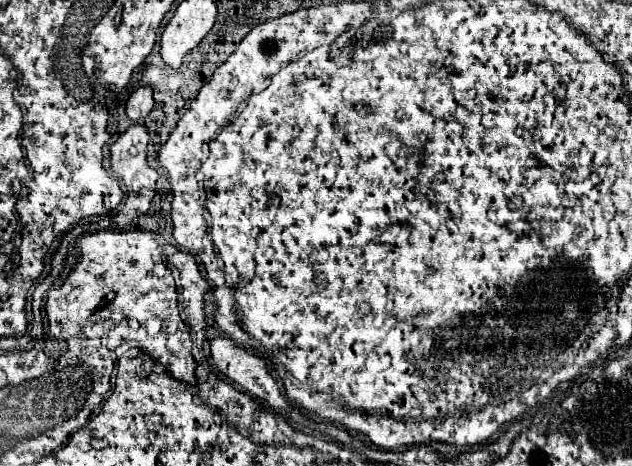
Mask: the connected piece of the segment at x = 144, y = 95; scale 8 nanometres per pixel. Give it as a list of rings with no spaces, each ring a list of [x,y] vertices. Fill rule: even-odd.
[[[139,87],[137,91],[131,93],[131,97],[125,103],[125,111],[127,117],[133,121],[141,121],[143,117],[147,117],[153,109],[153,95],[151,95],[151,87]]]

